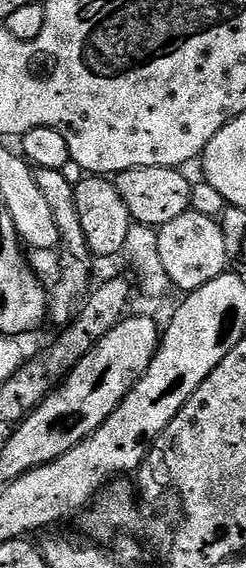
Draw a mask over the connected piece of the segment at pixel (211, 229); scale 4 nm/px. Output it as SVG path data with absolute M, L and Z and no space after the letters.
M190 209L183 213L183 217L175 217L175 221L167 221L167 225L156 228L156 233L159 261L172 286L181 290L181 293L199 289L207 285L207 281L215 281L215 277L230 270L227 237L223 237L223 229L218 220L203 217L203 213L195 213Z

